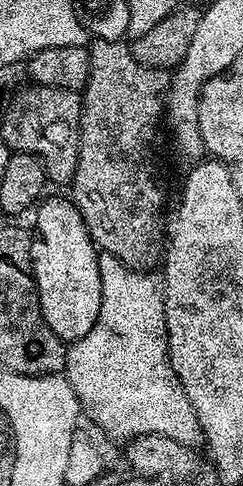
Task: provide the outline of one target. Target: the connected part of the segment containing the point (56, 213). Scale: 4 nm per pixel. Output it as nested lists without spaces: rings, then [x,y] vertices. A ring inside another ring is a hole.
[[[52,197],[49,201],[47,199],[41,200],[35,213],[36,229],[34,228],[35,237],[32,243],[32,273],[36,276],[36,293],[40,296],[40,310],[50,327],[50,331],[54,331],[54,335],[58,335],[61,341],[71,343],[82,339],[86,335],[86,331],[90,331],[90,327],[94,327],[94,323],[98,319],[98,311],[102,303],[102,275],[98,275],[98,259],[100,258],[100,253],[98,252],[96,242],[88,234],[88,228],[84,226],[82,215],[78,212],[75,205],[72,204],[71,200],[64,198],[63,201],[60,197]]]

